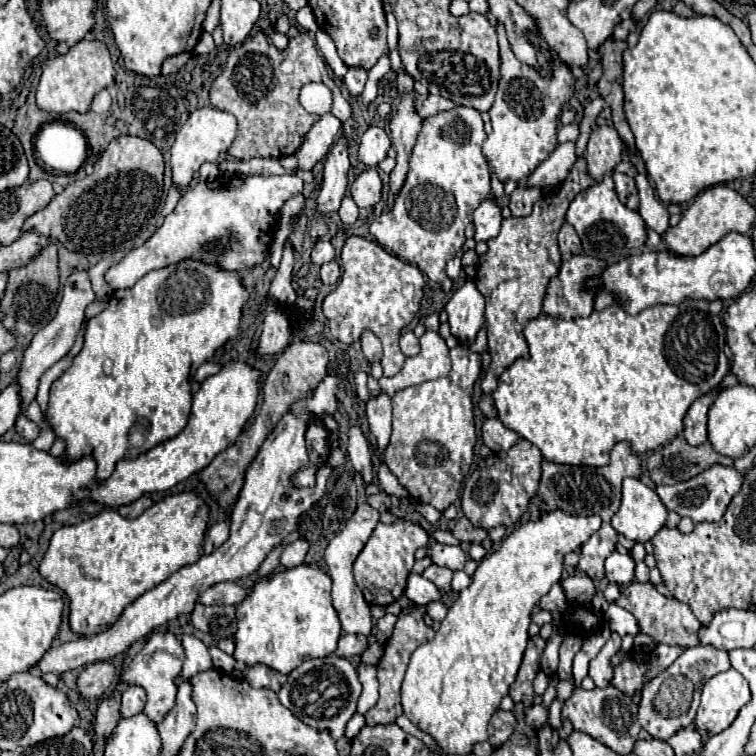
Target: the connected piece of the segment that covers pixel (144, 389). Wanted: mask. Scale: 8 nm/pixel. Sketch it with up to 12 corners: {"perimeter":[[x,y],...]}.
{"perimeter":[[195,259],[89,319],[45,423],[97,479],[179,435],[249,293]]}

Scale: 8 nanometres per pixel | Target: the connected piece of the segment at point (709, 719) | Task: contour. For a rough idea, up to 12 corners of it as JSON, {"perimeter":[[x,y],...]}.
{"perimeter":[[739,671],[711,677],[695,727],[709,735],[735,721],[751,691]]}

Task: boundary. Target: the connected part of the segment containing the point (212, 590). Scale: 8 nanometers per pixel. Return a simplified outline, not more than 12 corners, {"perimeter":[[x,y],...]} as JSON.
{"perimeter":[[217,583],[203,591],[197,603],[239,605],[247,589],[237,583]]}

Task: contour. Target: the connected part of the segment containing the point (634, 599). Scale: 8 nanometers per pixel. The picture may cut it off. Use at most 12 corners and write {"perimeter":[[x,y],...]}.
{"perimeter":[[653,583],[621,589],[639,631],[655,643],[699,645],[691,609]]}

